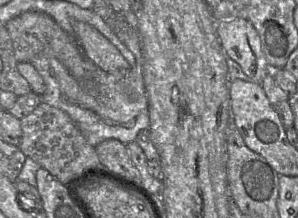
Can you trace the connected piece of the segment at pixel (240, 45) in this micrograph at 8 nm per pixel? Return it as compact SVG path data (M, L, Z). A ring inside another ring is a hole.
M242 18L216 22L217 36L227 56L240 65L251 81L262 84L268 73L268 63L252 23Z

